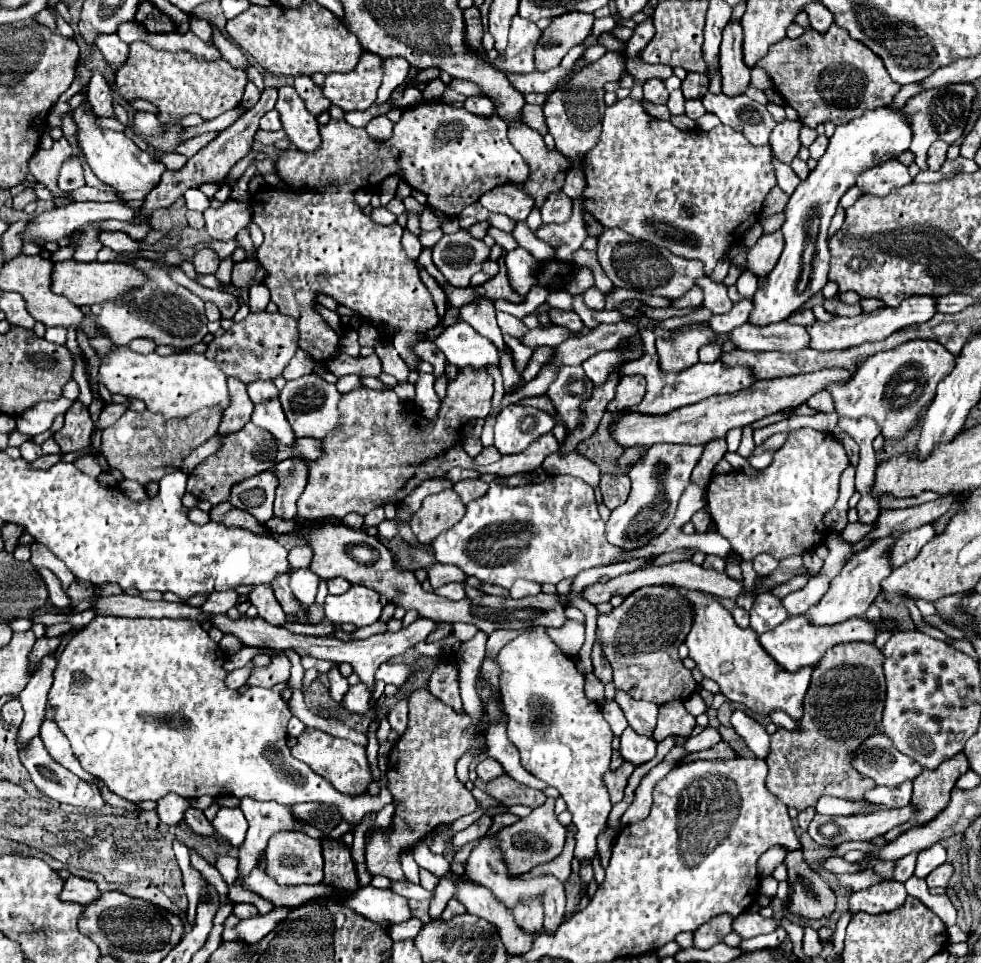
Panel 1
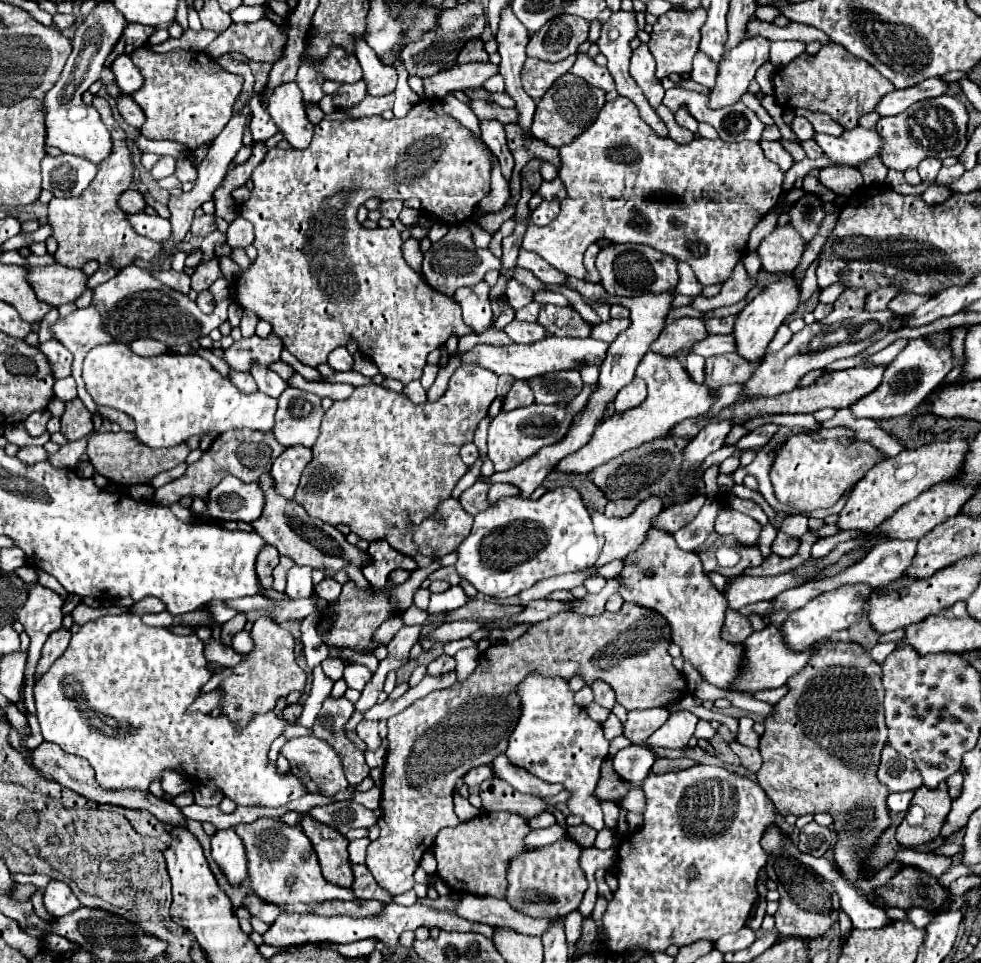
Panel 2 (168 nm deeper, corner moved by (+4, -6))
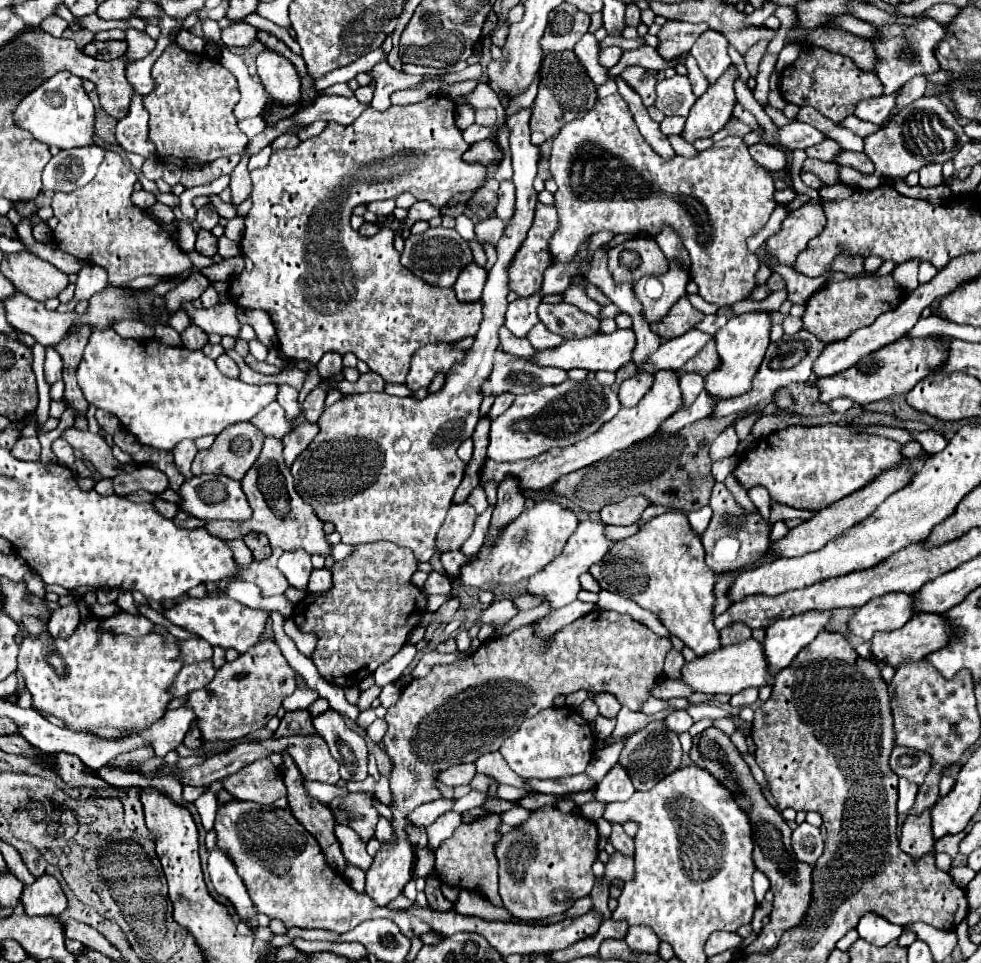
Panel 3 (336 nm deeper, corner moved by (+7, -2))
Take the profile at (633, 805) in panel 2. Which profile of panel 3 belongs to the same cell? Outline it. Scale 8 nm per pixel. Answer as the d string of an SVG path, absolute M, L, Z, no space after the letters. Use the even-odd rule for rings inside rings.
M589 801L589 803L581 805L581 813L583 813L585 817L593 819L593 821L601 819L601 815L603 815L603 809L605 809L605 805L601 805L601 803L595 803L595 801Z

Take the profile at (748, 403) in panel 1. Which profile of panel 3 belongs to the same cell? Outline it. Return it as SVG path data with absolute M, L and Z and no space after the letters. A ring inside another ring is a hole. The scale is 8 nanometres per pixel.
M905 335L903 339L897 339L895 343L881 347L879 351L873 351L859 359L853 367L847 371L841 371L839 375L819 379L819 399L823 403L829 403L837 397L851 397L859 405L867 405L873 401L887 399L891 395L905 395L909 389L915 387L923 377L927 377L931 371L941 367L949 357L949 347L939 337L925 337L925 339L911 339Z

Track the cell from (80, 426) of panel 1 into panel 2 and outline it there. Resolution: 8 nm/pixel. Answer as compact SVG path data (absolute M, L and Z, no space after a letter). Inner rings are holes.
M80 399L66 403L66 411L60 417L60 421L62 421L60 431L68 441L82 439L84 435L92 433L92 429L94 429L92 427L92 413L84 407L84 403Z

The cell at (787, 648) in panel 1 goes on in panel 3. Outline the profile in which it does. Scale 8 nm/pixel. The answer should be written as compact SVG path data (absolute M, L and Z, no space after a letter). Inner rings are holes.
M747 639L743 643L735 643L731 647L721 647L719 651L695 657L693 661L685 661L681 667L681 677L685 685L693 689L693 693L705 693L705 695L735 695L747 687L763 687L771 683L771 675L767 673L767 661L763 653L763 645L755 639Z

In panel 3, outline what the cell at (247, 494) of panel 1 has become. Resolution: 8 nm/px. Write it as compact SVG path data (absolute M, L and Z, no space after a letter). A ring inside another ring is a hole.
M193 475L187 479L179 489L179 509L187 515L193 515L203 521L211 519L229 519L229 521L247 521L251 517L251 507L247 503L247 497L243 495L241 483L235 479L229 479L225 475Z

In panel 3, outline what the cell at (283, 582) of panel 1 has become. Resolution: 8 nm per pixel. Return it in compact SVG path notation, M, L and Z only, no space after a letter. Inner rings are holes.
M249 533L249 535L243 537L243 541L245 541L245 545L251 549L253 559L263 561L263 559L267 559L267 557L271 555L271 545L269 545L267 537L261 535L261 533Z

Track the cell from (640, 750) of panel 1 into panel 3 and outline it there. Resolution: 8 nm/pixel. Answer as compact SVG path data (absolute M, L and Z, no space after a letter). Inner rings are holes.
M613 767L603 781L595 787L595 797L593 801L599 803L613 803L613 801L627 801L635 793L631 779L627 779L627 771L621 767Z

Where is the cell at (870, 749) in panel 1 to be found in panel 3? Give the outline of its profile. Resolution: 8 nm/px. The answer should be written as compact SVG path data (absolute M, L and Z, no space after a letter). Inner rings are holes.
M895 747L889 765L899 777L907 777L913 783L921 785L925 781L925 775L931 771L931 757L919 749Z

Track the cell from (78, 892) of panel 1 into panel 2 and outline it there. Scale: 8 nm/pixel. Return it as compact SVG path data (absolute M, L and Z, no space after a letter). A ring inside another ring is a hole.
M50 881L44 891L44 907L48 913L62 917L76 911L80 907L80 901L64 881Z

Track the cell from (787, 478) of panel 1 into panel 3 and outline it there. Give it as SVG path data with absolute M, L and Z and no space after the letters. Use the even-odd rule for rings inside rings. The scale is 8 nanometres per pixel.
M825 423L815 427L787 427L759 439L755 449L741 455L733 475L747 491L761 483L773 501L819 511L863 489L877 475L901 463L901 443L869 433L865 437L839 423Z

